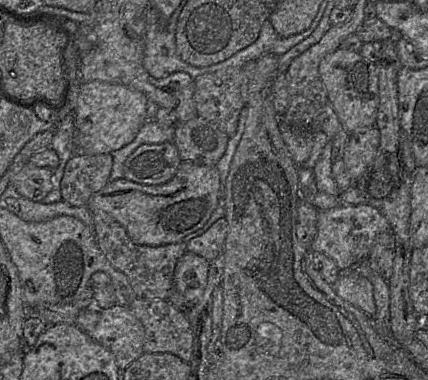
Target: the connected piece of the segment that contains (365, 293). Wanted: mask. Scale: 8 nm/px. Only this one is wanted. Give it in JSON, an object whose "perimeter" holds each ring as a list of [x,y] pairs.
{"perimeter":[[[342,271],[333,289],[339,297],[372,317],[376,311],[373,285],[357,271]]]}

